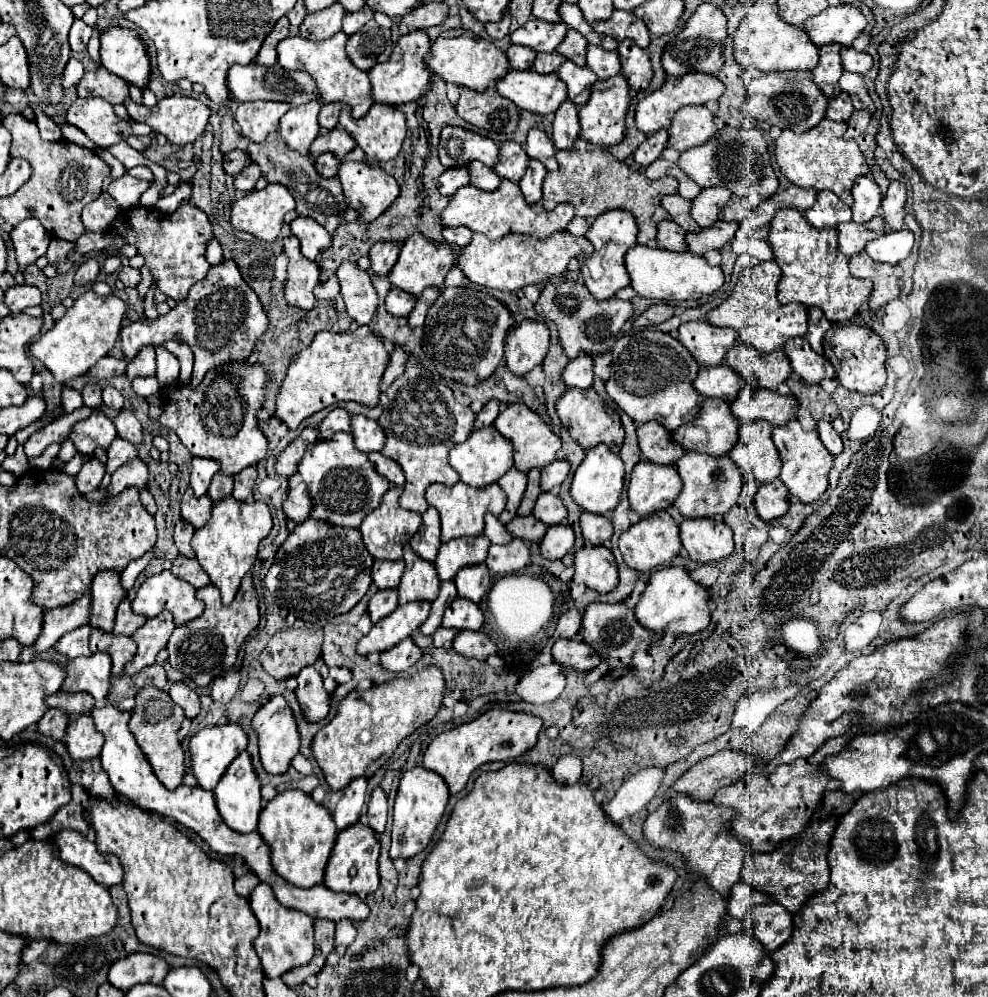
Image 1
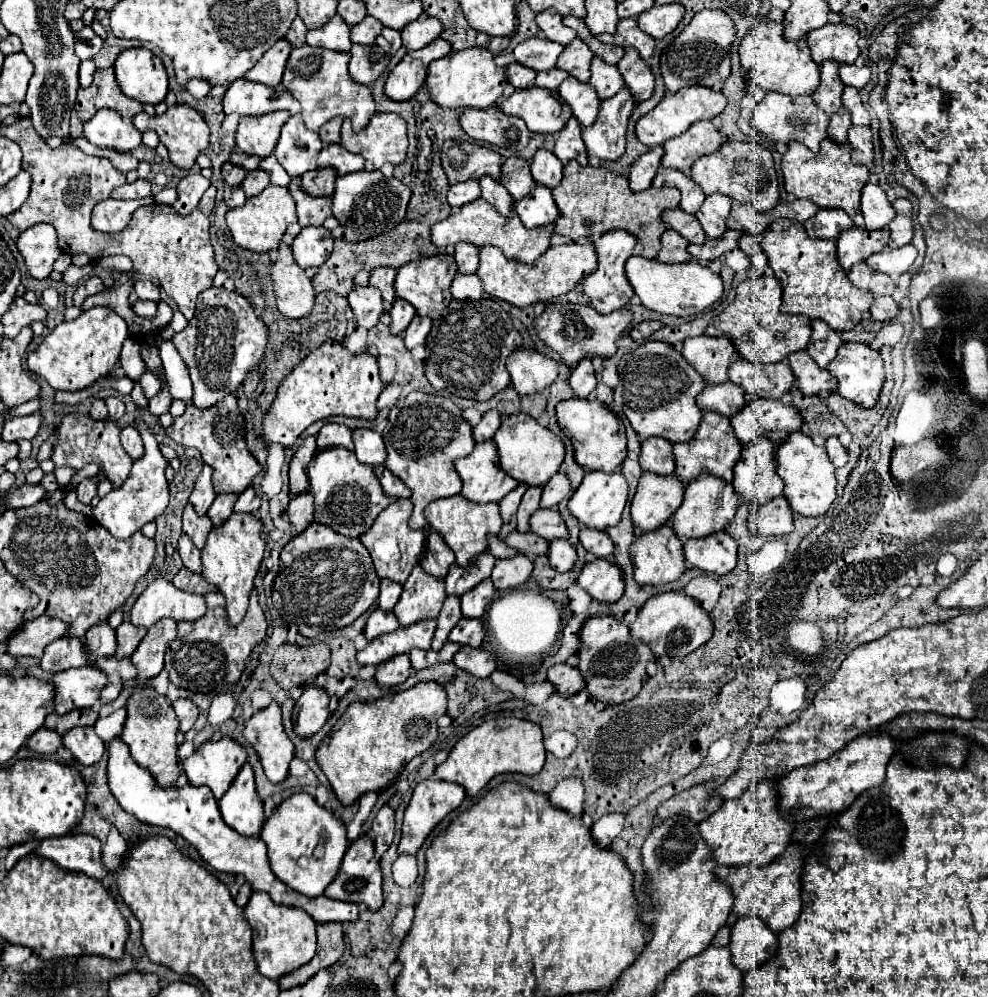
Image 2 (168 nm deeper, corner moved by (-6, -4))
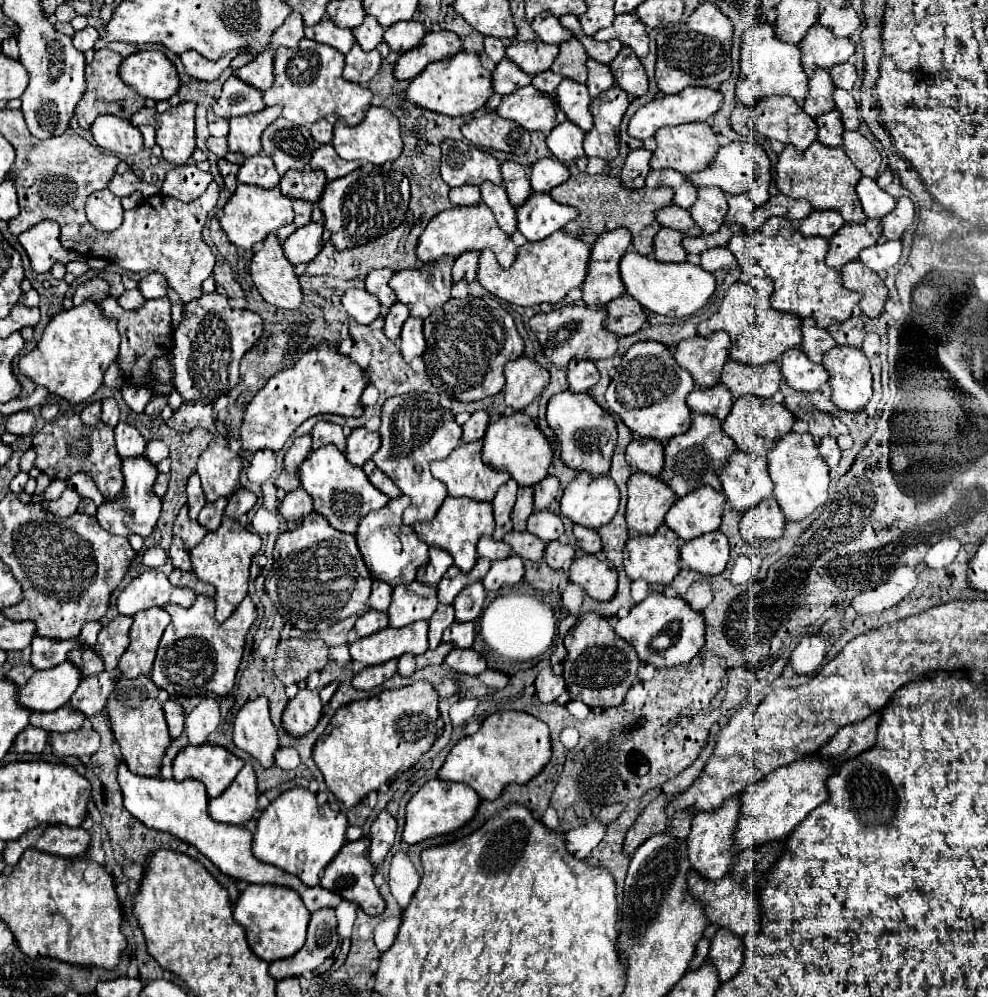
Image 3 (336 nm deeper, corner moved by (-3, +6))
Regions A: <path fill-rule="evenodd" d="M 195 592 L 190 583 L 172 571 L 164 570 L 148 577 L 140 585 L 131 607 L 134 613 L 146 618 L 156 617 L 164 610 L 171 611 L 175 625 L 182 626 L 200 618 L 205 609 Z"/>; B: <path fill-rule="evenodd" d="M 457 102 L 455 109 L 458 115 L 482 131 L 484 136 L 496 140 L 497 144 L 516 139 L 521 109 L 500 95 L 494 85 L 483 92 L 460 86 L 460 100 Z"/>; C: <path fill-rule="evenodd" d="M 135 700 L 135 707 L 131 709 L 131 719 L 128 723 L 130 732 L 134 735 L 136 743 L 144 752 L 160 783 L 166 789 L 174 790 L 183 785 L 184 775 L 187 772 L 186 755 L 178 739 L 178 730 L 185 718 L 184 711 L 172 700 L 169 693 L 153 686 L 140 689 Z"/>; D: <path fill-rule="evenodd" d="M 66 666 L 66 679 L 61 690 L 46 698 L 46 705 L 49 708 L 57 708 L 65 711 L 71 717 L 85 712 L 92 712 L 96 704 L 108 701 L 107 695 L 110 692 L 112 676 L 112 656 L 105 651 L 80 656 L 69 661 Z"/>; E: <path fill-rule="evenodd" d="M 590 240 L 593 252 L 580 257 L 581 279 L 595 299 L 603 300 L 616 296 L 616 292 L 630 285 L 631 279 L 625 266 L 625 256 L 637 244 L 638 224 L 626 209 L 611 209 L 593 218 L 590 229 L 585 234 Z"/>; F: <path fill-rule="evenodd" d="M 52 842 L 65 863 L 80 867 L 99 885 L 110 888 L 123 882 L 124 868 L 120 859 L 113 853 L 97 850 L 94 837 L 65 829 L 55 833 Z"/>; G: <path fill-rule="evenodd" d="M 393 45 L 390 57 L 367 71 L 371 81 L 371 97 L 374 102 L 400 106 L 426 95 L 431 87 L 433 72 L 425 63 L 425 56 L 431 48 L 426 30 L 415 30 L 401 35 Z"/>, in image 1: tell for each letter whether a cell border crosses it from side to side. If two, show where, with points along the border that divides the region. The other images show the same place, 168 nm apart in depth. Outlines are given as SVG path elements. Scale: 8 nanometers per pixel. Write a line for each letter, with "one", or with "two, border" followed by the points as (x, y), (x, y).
A: one
B: one
C: one
D: two, border (61, 690), (83, 690), (96, 703)
E: one
F: one
G: one

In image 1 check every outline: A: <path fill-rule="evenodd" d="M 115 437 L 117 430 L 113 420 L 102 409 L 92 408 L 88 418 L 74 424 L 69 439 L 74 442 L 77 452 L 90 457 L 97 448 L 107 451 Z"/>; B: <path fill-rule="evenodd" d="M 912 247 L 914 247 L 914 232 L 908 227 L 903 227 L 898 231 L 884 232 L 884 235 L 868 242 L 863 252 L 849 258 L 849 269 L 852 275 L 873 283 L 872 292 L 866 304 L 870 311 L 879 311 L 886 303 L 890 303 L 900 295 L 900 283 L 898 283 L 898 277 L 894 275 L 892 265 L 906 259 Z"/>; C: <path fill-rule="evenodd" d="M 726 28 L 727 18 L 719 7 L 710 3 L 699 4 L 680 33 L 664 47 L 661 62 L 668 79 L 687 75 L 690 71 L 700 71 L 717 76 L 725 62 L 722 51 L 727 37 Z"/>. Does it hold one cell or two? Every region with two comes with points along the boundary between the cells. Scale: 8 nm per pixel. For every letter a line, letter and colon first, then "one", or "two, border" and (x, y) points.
A: one
B: two, border (865, 250), (876, 261), (888, 262), (891, 265)
C: one

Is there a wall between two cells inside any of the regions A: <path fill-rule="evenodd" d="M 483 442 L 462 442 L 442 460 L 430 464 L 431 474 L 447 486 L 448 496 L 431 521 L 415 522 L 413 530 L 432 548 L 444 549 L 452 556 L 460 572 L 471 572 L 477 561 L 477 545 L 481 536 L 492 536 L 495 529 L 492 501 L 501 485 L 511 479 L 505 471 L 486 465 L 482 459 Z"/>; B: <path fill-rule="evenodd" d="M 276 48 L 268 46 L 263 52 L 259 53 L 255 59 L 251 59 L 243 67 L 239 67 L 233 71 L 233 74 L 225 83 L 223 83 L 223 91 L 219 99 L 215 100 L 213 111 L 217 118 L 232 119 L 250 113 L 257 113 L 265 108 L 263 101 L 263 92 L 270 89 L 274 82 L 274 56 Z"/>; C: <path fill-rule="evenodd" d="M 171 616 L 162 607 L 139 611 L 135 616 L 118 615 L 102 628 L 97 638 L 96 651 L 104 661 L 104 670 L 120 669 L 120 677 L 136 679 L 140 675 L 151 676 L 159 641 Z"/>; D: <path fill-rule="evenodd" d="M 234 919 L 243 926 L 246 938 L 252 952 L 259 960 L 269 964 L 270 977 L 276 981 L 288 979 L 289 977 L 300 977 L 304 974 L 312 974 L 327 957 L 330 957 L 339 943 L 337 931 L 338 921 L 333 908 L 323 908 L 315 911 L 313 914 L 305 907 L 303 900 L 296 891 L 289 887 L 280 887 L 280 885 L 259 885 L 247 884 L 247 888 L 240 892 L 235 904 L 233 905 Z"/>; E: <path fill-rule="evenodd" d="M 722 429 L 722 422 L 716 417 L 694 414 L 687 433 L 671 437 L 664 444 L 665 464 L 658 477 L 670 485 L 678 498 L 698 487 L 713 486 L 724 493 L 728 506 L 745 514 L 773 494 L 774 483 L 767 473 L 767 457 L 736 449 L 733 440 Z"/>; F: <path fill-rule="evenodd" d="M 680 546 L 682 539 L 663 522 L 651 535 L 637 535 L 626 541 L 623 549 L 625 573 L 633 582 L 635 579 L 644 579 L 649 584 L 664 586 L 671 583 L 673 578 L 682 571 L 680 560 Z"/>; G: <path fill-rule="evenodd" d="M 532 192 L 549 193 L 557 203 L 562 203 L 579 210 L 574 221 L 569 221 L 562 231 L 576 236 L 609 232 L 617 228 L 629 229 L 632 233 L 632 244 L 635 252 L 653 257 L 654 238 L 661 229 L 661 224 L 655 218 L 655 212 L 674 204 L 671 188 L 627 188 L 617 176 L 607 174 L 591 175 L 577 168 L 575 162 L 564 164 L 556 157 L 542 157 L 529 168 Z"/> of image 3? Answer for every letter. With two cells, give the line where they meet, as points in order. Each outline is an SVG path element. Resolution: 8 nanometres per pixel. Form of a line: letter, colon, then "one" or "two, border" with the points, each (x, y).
A: two, border (448, 496), (462, 496), (491, 502)
B: two, border (233, 74), (248, 83), (262, 92)
C: two, border (133, 617), (128, 645), (118, 659), (118, 667)
D: two, border (312, 914), (308, 921), (302, 946), (293, 954), (285, 958), (273, 960), (269, 964)
E: two, border (735, 448), (717, 474), (721, 489)
F: one
G: two, border (566, 164), (568, 177), (549, 193)

